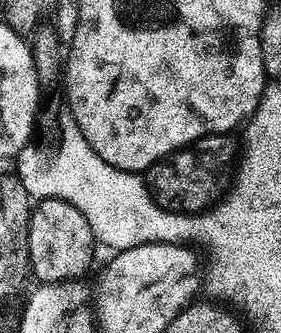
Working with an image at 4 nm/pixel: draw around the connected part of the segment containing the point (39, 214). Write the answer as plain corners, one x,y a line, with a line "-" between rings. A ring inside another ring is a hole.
42,198
35,203
28,223
28,264
33,277
37,278
37,283
63,283
77,277
76,273
82,268
84,238
88,236
88,229
87,219
69,202
63,202
57,198

